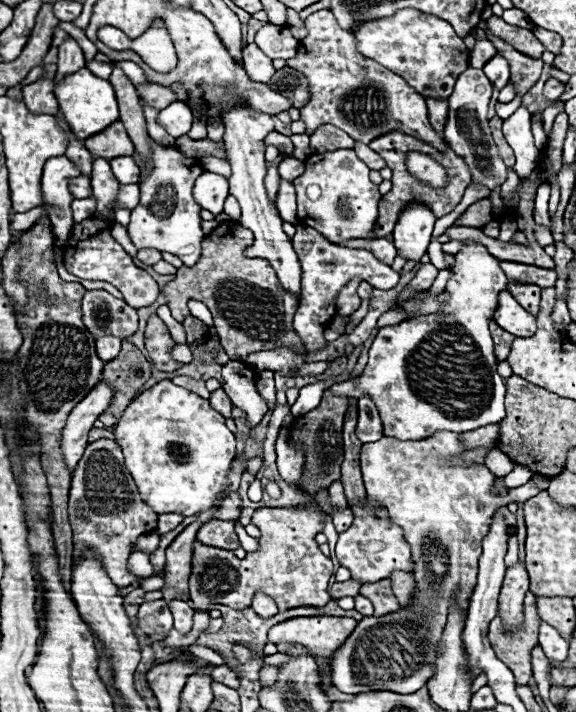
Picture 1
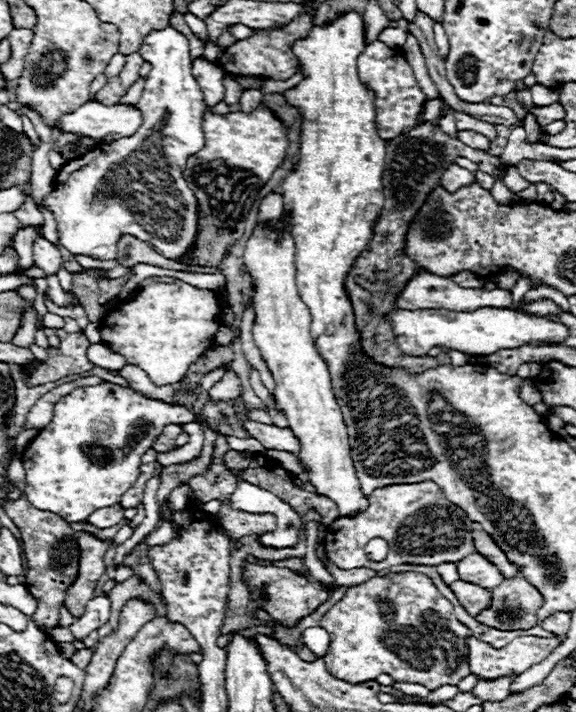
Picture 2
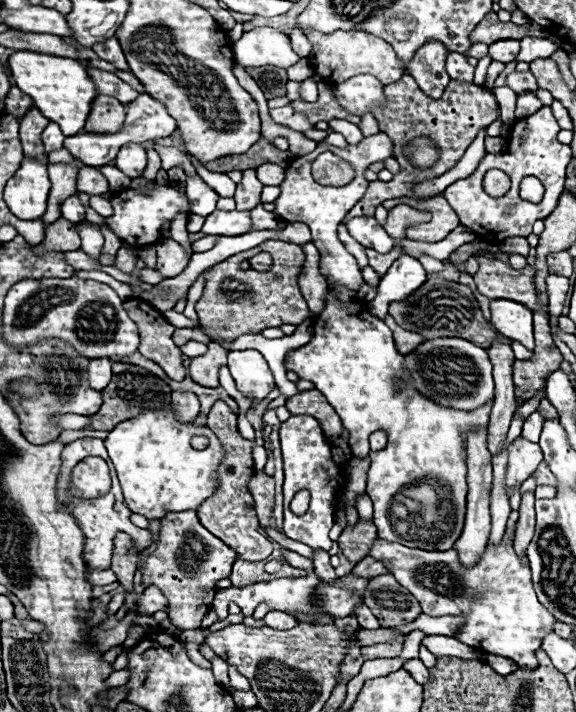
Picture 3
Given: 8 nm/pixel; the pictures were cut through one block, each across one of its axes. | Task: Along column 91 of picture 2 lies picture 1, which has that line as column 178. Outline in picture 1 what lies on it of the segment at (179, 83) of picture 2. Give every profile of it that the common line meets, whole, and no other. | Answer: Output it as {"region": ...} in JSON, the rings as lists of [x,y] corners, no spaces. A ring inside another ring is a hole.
{"region":[[[152,142],[154,170],[140,182],[140,202],[132,210],[128,224],[130,240],[136,248],[154,248],[160,252],[172,252],[184,266],[194,266],[200,254],[200,242],[206,236],[202,232],[200,206],[192,198],[194,180],[204,172],[198,160],[186,158],[172,146],[160,146]]]}

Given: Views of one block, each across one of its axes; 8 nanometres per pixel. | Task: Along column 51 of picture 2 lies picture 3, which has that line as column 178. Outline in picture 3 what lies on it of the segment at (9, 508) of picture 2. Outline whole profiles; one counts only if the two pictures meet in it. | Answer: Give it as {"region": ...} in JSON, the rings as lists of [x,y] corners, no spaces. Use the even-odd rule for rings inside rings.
{"region":[[[194,510],[186,512],[170,512],[160,520],[160,532],[158,532],[158,546],[156,550],[144,560],[142,566],[142,584],[156,586],[168,602],[168,614],[170,622],[178,630],[196,630],[200,628],[202,618],[210,612],[214,594],[216,594],[216,582],[230,576],[232,564],[236,560],[234,550],[226,546],[222,540],[214,538],[198,520]],[[190,540],[194,540],[198,546],[202,546],[202,552],[198,556],[186,556],[190,548]]]}

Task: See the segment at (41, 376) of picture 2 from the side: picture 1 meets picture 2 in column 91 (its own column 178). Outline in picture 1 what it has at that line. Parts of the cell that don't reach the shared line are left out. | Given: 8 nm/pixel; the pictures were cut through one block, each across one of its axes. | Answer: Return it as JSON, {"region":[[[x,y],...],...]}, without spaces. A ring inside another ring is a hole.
{"region":[[[156,314],[150,316],[148,326],[146,326],[146,350],[148,350],[152,362],[158,370],[174,372],[174,370],[180,370],[184,366],[170,356],[170,350],[174,346],[176,346],[176,342],[172,340],[164,322]]]}

